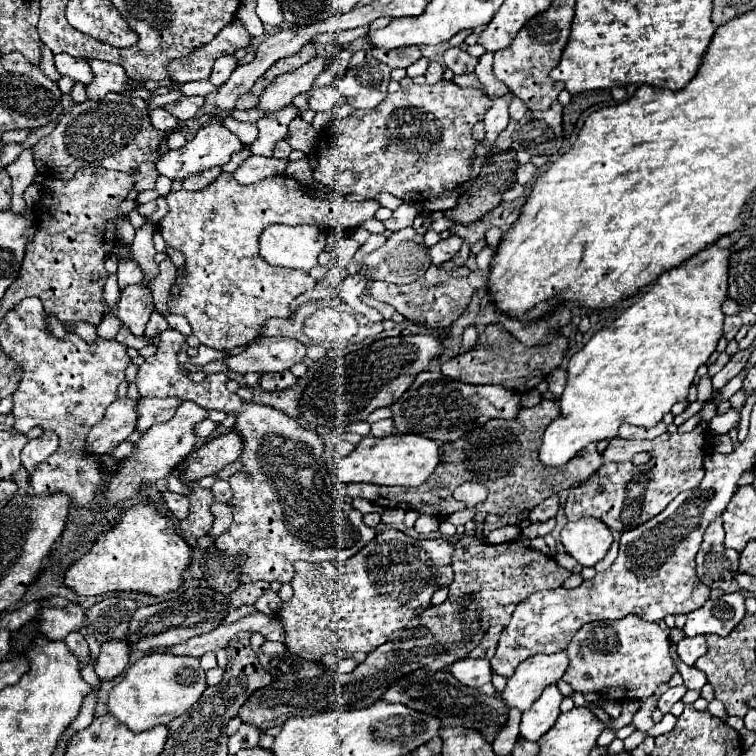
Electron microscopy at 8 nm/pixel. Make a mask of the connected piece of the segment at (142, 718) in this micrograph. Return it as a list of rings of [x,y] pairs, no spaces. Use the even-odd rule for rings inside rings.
[[[152,651],[128,667],[124,679],[112,687],[108,709],[130,731],[148,731],[156,725],[168,725],[172,719],[182,715],[198,701],[204,689],[206,679],[198,657],[178,657],[172,653]]]

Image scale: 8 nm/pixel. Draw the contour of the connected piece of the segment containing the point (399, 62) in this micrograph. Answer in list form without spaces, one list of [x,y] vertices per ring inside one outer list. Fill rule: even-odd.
[[[372,47],[370,53],[372,53],[372,57],[376,57],[378,61],[386,63],[392,69],[408,67],[410,63],[414,63],[422,55],[418,47],[400,47],[400,49],[394,49],[394,51],[382,51],[378,47]]]

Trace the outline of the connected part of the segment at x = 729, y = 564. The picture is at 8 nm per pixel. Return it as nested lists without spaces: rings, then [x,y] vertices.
[[[722,517],[714,519],[710,527],[704,533],[702,547],[696,555],[698,563],[698,577],[704,585],[710,589],[728,589],[732,579],[738,571],[738,551],[726,549],[722,545],[724,541],[724,529],[722,529]]]

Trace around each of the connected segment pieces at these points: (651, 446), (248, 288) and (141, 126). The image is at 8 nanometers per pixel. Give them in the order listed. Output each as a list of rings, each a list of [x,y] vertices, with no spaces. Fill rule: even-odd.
[[[706,401],[698,413],[700,423],[690,433],[666,431],[666,435],[652,441],[626,441],[620,437],[610,439],[600,469],[586,483],[570,491],[566,499],[566,519],[578,521],[580,517],[590,515],[604,521],[610,529],[624,533],[658,515],[670,499],[682,491],[694,489],[702,481],[704,459],[712,451],[712,447],[706,447],[706,429],[716,413],[716,403]],[[638,451],[650,451],[652,459],[644,465],[632,465],[632,455]]]
[[[220,173],[214,183],[210,183],[202,191],[170,191],[166,195],[168,213],[160,221],[158,231],[168,243],[168,247],[180,249],[186,255],[184,279],[182,279],[182,295],[180,299],[170,297],[170,311],[182,315],[190,321],[192,333],[198,337],[202,345],[214,349],[234,349],[254,341],[260,333],[260,327],[272,317],[292,317],[290,303],[306,293],[306,289],[314,287],[314,279],[308,271],[287,267],[272,267],[258,253],[258,237],[270,223],[286,223],[286,225],[314,225],[322,229],[356,229],[364,221],[372,219],[380,209],[376,199],[366,201],[344,201],[336,199],[320,199],[308,193],[308,189],[286,175],[276,175],[262,179],[252,185],[240,185],[230,173]]]
[[[108,93],[98,101],[74,105],[56,125],[56,129],[34,145],[34,163],[40,175],[68,181],[80,167],[106,167],[126,171],[136,179],[136,189],[152,189],[158,177],[156,161],[162,155],[166,133],[152,127],[144,99],[124,93]]]

